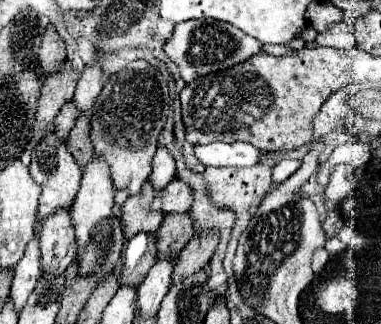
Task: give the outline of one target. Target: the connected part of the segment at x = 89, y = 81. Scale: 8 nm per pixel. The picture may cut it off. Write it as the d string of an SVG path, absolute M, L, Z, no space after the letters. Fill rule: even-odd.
M90 66L82 72L82 76L76 84L74 98L72 98L78 114L86 114L92 110L102 86L104 86L104 80L102 80L102 68L100 66Z

